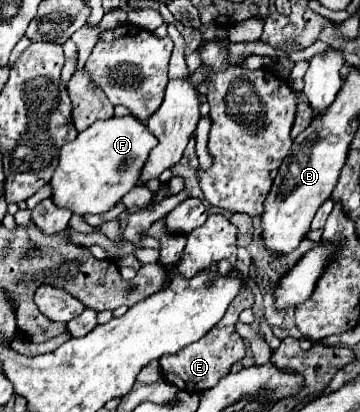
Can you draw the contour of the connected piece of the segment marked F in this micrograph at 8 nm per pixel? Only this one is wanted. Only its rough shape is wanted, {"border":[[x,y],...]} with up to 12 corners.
{"border":[[135,117],[95,121],[59,149],[51,199],[105,213],[157,139]]}

